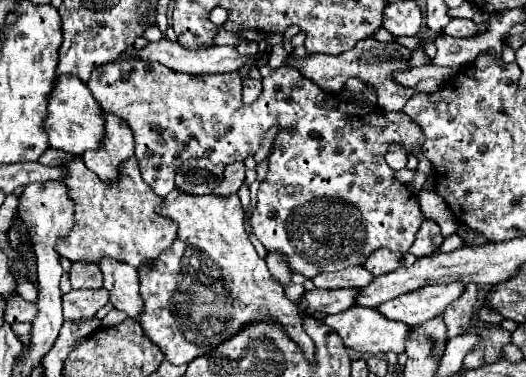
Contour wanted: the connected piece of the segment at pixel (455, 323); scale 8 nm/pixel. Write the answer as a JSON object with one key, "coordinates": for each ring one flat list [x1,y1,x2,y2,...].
{"coordinates":[[476,284,464,286,464,294,444,310,444,322,448,326,448,336,464,334,472,326,474,306,476,306]]}

